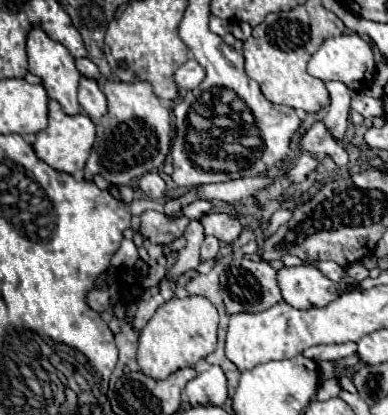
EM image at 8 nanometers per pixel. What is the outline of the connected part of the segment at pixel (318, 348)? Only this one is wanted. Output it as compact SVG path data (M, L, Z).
M343 343L343 345L315 345L303 351L305 357L313 361L329 361L329 359L341 359L355 353L355 343Z

